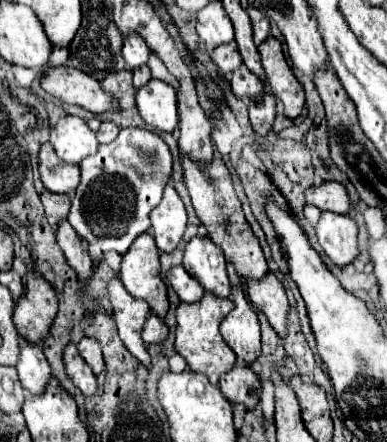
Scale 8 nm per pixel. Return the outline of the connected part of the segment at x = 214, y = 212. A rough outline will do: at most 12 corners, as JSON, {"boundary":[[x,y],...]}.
{"boundary":[[220,153],[184,159],[186,189],[208,237],[238,275],[268,273]]}

